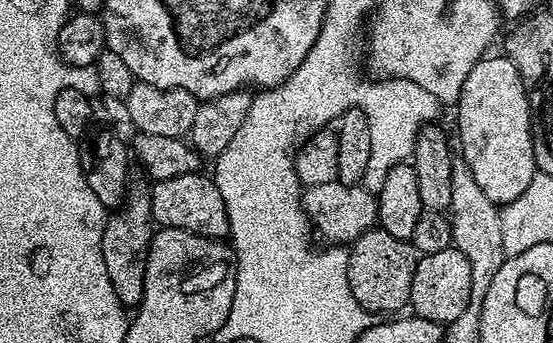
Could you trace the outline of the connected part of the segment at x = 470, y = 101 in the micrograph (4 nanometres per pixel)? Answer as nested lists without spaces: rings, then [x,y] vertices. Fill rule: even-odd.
[[[487,55],[478,61],[476,67],[472,67],[468,79],[464,79],[464,87],[458,96],[456,108],[458,108],[458,141],[462,144],[460,157],[465,161],[468,171],[472,171],[472,179],[476,179],[480,191],[484,191],[484,195],[488,195],[488,199],[492,199],[492,203],[499,207],[512,203],[512,199],[520,199],[520,195],[524,195],[524,191],[528,191],[528,183],[532,183],[536,166],[534,163],[534,140],[530,134],[530,95],[528,86],[520,79],[520,71],[514,65],[513,60],[509,56],[493,57],[493,55]]]

